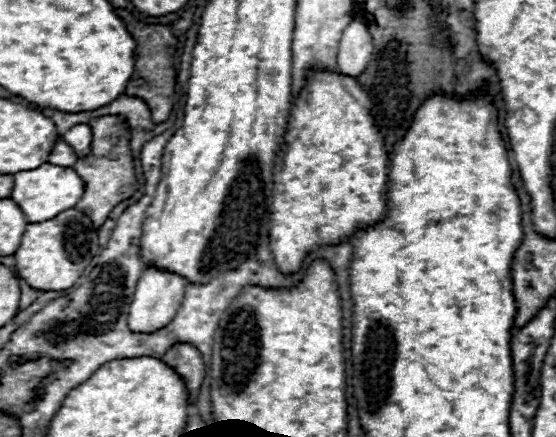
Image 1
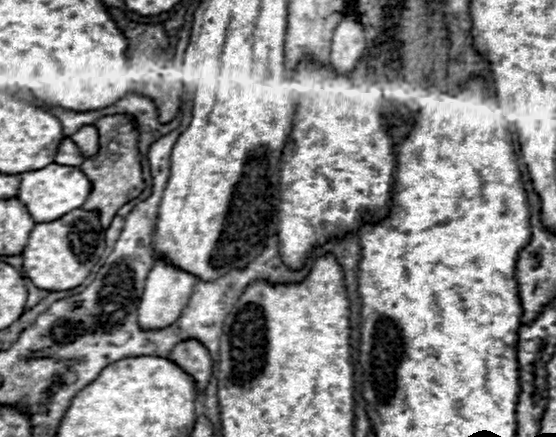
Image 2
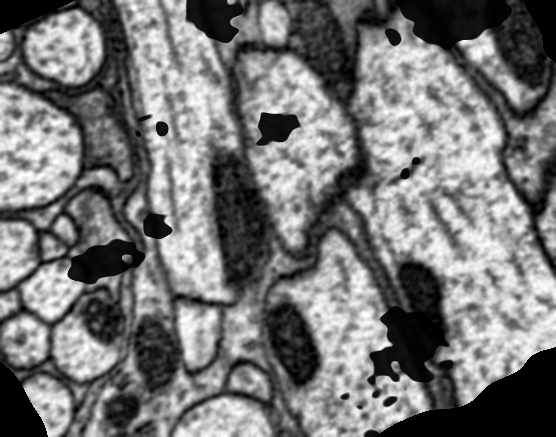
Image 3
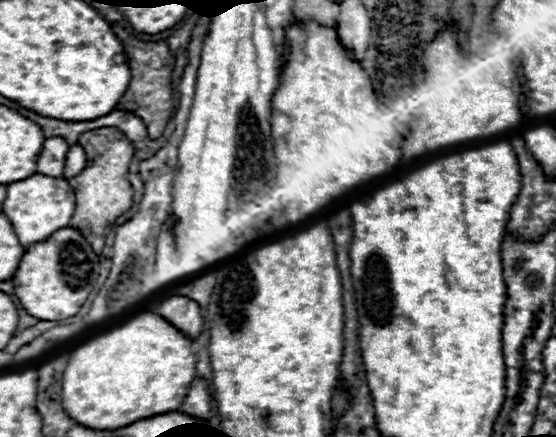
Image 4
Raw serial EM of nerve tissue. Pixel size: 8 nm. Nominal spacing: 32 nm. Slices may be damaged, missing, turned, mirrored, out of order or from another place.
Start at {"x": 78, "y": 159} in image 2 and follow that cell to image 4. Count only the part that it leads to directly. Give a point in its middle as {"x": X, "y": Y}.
{"x": 54, "y": 150}

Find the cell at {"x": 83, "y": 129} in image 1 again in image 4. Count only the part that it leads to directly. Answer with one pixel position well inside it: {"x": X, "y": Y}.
{"x": 76, "y": 158}

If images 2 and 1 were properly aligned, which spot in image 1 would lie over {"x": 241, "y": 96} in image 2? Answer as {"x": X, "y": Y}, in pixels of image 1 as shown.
{"x": 233, "y": 99}

